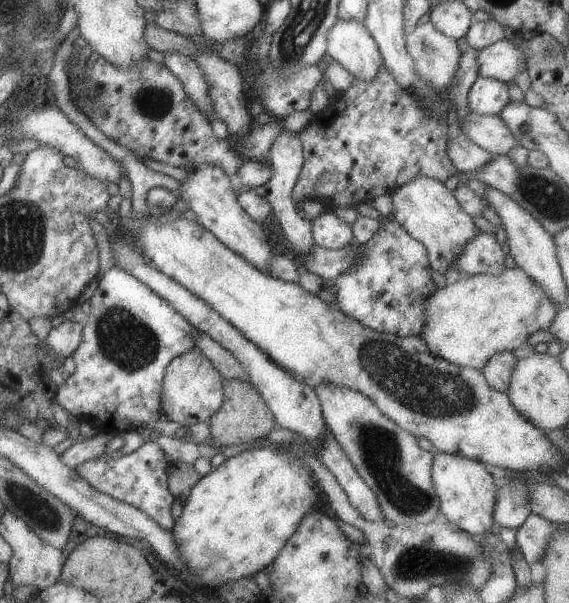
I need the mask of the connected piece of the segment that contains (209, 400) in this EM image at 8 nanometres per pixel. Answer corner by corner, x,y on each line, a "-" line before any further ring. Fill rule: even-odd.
198,347
177,356
171,360
164,375
162,385
163,416
185,427
203,422
209,423
213,414
217,413
223,405
224,380

